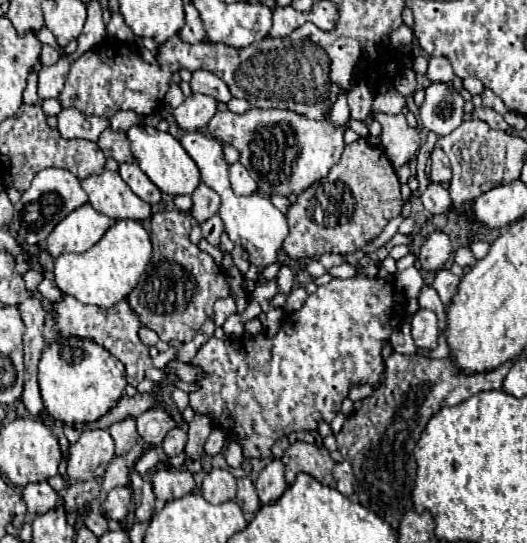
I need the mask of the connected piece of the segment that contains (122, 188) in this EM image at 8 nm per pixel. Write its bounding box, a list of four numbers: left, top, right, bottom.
[82,170,152,220]

